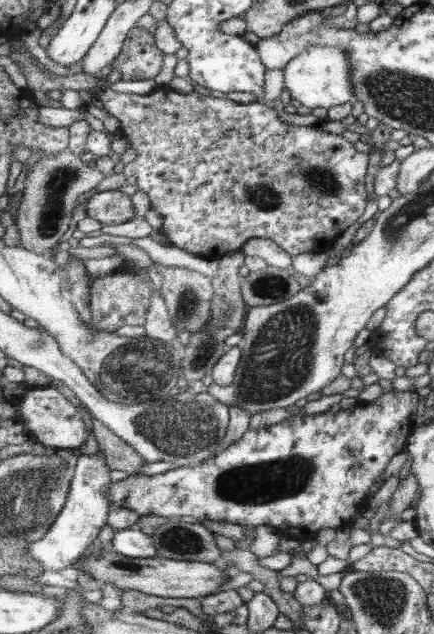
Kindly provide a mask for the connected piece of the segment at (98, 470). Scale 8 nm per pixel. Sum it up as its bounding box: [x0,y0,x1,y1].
[28,452,113,571]

